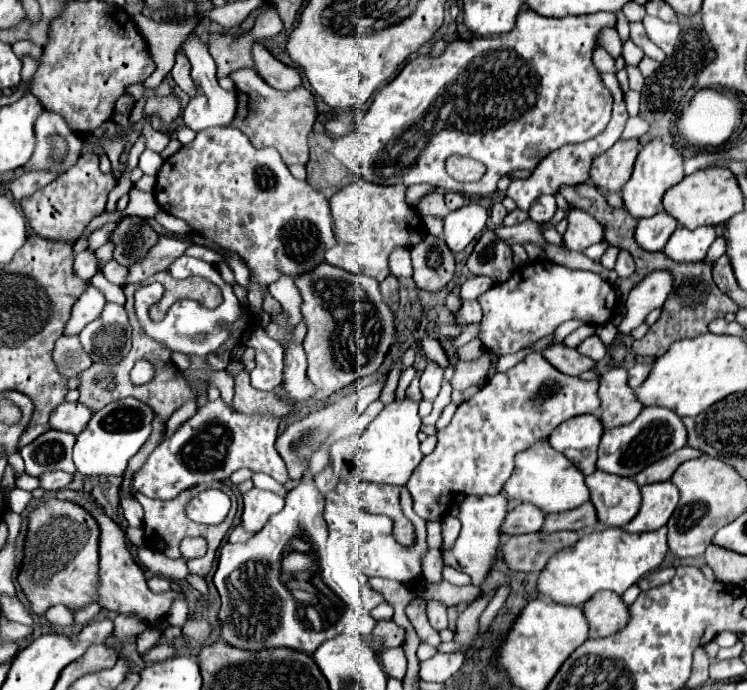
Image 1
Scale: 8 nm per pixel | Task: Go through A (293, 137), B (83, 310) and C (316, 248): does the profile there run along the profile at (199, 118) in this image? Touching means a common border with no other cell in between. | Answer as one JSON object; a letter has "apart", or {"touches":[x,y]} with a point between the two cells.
{"A":{"touches":[237,106]},"B":"apart","C":{"touches":[214,126]}}

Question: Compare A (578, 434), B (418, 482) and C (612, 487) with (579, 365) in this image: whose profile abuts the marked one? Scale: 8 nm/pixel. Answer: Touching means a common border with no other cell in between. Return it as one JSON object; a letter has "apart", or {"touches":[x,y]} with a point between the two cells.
{"A":"apart","B":{"touches":[555,367]},"C":"apart"}

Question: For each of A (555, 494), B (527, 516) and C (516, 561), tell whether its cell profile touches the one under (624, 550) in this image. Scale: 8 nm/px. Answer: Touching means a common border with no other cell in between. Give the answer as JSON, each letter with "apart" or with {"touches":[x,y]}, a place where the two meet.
{"A":"apart","B":"apart","C":{"touches":[559,551]}}

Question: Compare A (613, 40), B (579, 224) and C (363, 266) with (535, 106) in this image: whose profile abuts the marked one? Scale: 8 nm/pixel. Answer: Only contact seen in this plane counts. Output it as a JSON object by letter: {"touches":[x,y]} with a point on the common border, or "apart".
{"A":{"touches":[600,31]},"B":"apart","C":{"touches":[385,184]}}

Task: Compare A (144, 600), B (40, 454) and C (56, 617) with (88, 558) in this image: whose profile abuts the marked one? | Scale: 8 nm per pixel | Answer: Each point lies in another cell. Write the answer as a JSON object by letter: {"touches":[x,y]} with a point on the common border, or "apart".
{"A":{"touches":[99,536]},"B":"apart","C":{"touches":[58,604]}}

